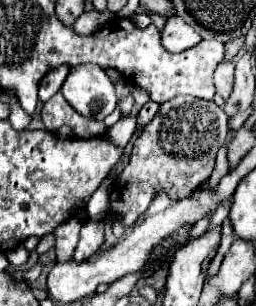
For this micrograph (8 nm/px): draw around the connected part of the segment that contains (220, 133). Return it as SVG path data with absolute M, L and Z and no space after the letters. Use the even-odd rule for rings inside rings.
M191 95L175 97L173 111L167 115L157 113L137 137L131 159L111 189L109 211L123 227L131 227L137 217L147 211L157 191L165 191L165 195L173 195L173 199L191 195L195 187L209 179L215 167L217 149L225 143L229 133L227 123L229 117L213 101L193 99Z

